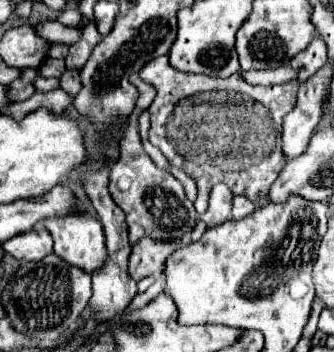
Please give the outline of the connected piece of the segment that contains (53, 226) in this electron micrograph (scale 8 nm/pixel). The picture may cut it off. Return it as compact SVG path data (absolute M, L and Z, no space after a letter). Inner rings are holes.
M76 211L58 219L44 219L44 225L54 239L54 253L66 263L84 267L88 273L102 267L106 239L98 219L84 211Z

